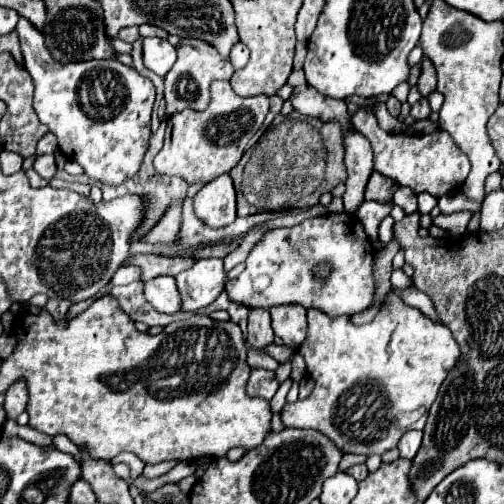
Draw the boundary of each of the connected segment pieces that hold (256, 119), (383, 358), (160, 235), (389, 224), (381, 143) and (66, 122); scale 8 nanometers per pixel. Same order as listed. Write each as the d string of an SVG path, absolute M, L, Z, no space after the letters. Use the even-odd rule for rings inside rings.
M216 80L212 84L212 102L206 110L198 112L186 108L168 120L168 138L160 154L154 158L154 168L160 174L184 178L188 184L210 182L220 174L230 172L242 158L248 140L262 126L268 112L268 96L242 98L232 92L230 82Z
M388 292L380 312L370 324L356 326L350 316L328 316L316 308L308 310L308 334L298 350L306 362L308 376L316 382L306 400L286 404L282 422L288 428L312 428L326 434L344 452L382 454L394 448L406 430L422 430L440 384L458 362L460 348L452 332L424 316L418 308L406 306L396 292Z
M174 204L166 216L144 236L146 242L156 242L156 240L166 240L166 242L172 242L176 238L176 232L178 232L178 226L180 226L180 204Z
M386 216L386 220L380 222L378 232L380 232L380 238L382 238L382 240L390 242L390 240L394 238L394 218L392 218L392 216Z
M364 110L352 114L352 122L356 124L356 128L360 128L360 132L364 132L364 136L368 136L372 144L374 170L392 178L400 186L418 188L412 192L416 194L428 192L440 198L452 190L458 190L464 184L468 176L468 156L460 148L456 148L456 144L452 142L446 130L438 128L430 134L412 134L412 136L402 132L386 132L378 126L374 114Z
M20 18L16 24L16 32L20 36L20 46L22 46L22 56L24 56L24 66L30 72L36 92L34 92L34 110L40 118L42 124L50 128L50 132L58 138L58 146L64 152L68 160L78 162L84 168L84 174L100 180L102 184L118 186L124 184L128 178L132 178L144 160L144 154L150 144L150 116L152 116L152 106L156 100L156 90L154 84L140 76L134 68L124 66L118 60L88 60L88 62L78 62L78 64L60 64L54 62L46 44L44 36L40 30L32 28L26 18ZM94 84L100 84L106 94L108 94L108 104L92 104L90 102L90 90Z

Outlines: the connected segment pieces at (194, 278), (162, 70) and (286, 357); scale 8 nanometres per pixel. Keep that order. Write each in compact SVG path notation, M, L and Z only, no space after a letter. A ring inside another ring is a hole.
M220 258L196 260L196 264L176 276L178 292L182 296L182 310L200 310L212 304L226 284Z
M144 38L144 66L164 76L176 62L176 48L166 38Z
M272 344L264 349L264 352L269 353L275 360L280 363L291 360L294 353L293 349L285 345Z

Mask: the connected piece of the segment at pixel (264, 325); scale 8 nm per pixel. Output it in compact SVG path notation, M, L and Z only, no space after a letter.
M250 308L248 310L248 346L264 348L274 342L274 332L270 326L270 312L264 308Z

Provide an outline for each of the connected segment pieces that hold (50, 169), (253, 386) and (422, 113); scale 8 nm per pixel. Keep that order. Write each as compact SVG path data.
M52 154L36 156L34 170L36 170L44 180L52 180L54 174L56 174L56 162L54 162L54 156L52 156Z
M252 368L250 370L250 380L246 384L246 394L248 396L258 396L264 400L270 400L276 390L278 390L278 380L274 376L272 370L264 370L264 368Z
M420 98L414 106L412 106L412 110L410 110L410 116L414 118L414 120L422 120L422 118L428 118L430 116L430 104L428 104L428 100L426 98Z

